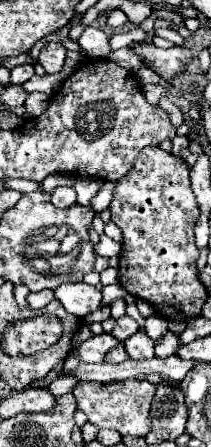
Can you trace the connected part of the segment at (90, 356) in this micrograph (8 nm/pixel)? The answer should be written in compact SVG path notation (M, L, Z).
M100 334L100 336L92 336L86 342L80 344L80 348L74 350L74 354L82 360L82 362L102 362L106 352L110 348L114 348L118 344L118 340L112 334Z

